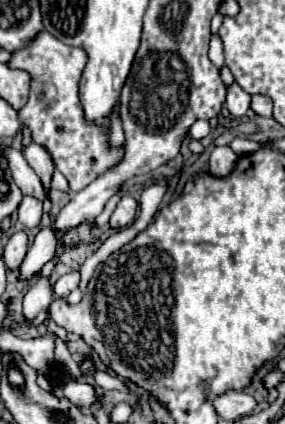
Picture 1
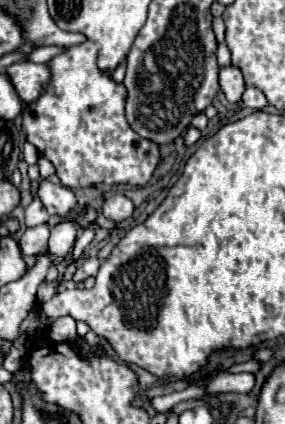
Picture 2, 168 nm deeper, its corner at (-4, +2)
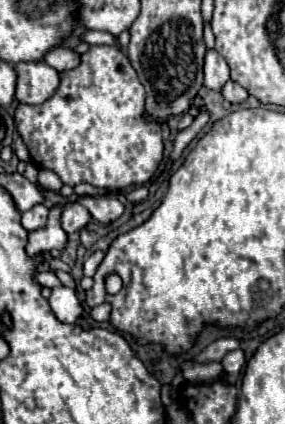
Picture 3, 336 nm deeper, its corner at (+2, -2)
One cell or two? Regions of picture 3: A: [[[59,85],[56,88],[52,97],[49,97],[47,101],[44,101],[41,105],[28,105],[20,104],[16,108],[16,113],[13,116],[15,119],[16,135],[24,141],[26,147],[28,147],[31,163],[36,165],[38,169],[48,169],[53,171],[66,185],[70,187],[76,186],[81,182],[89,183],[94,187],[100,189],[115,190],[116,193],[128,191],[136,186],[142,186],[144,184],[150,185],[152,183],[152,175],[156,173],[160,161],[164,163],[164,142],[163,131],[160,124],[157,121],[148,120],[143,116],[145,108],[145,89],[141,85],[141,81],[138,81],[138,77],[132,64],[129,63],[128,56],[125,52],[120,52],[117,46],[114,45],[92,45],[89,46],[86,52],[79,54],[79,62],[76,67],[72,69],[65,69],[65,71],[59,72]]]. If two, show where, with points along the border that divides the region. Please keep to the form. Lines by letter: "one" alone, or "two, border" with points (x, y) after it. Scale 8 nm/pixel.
A: one

